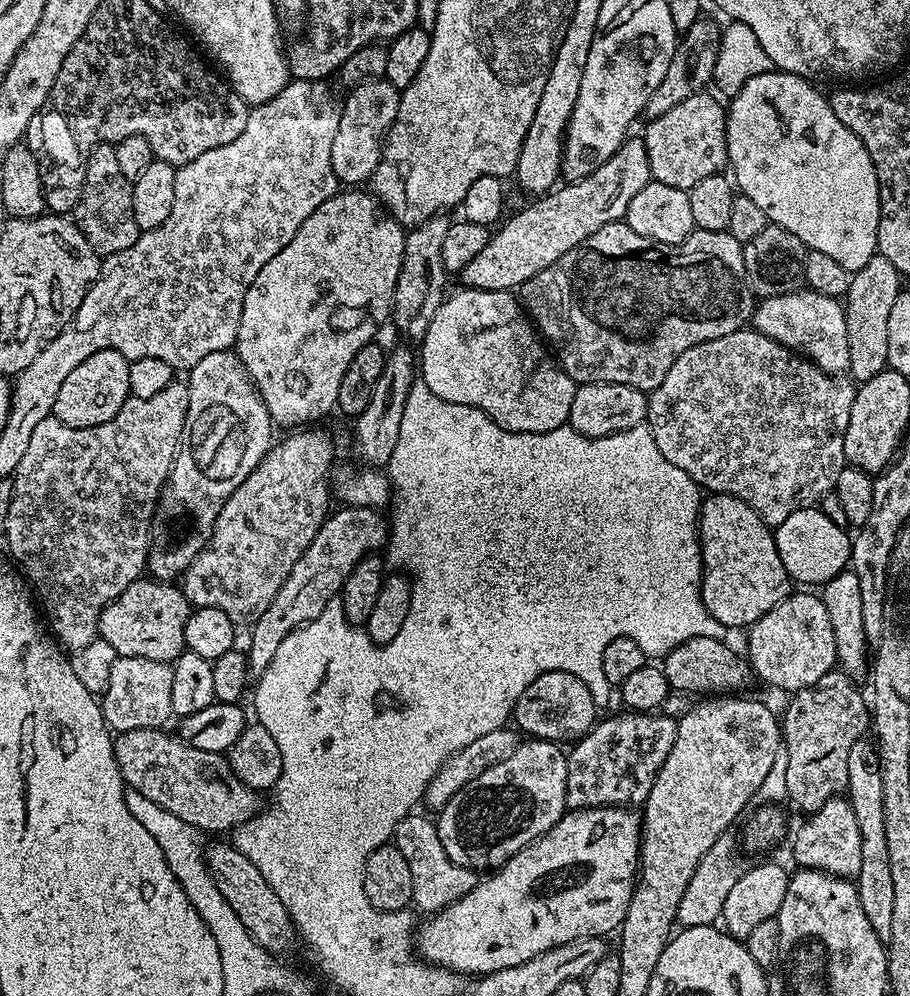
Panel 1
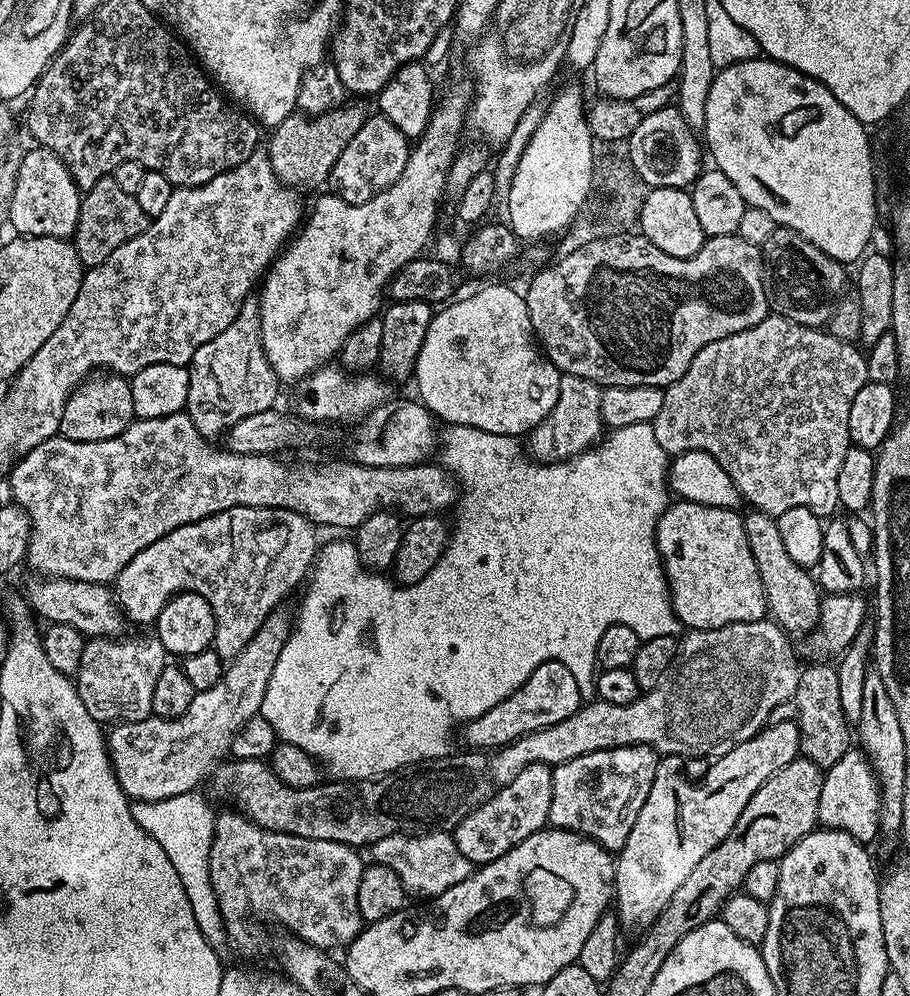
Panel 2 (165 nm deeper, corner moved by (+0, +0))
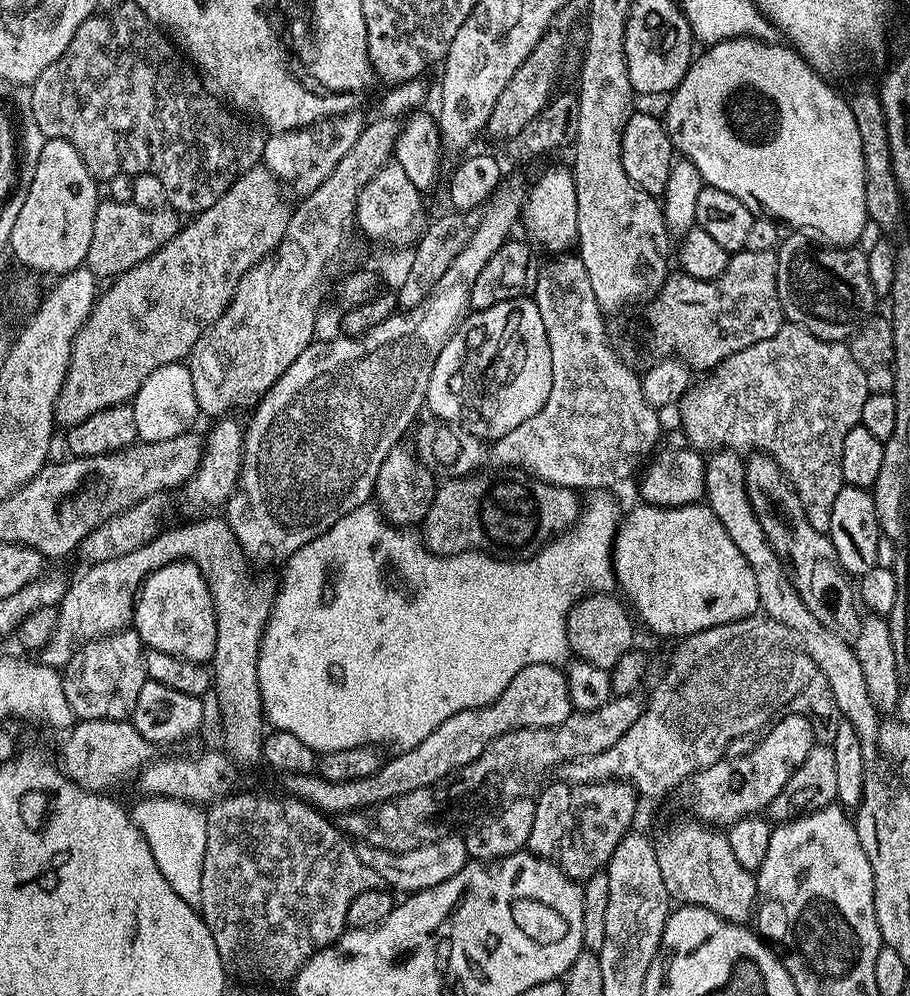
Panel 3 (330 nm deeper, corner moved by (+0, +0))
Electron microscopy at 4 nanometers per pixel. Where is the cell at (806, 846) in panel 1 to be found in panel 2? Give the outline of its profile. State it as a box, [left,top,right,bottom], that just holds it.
[818,747,880,846]

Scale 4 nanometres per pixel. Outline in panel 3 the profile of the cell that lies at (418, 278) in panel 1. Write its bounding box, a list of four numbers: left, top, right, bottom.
[485,30,566,142]

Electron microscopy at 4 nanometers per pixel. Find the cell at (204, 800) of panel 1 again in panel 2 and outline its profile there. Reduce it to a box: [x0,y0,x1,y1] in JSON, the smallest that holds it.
[210,750,494,850]

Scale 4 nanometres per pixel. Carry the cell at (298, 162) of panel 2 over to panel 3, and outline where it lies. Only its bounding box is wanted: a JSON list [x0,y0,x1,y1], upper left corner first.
[55,166,290,430]

